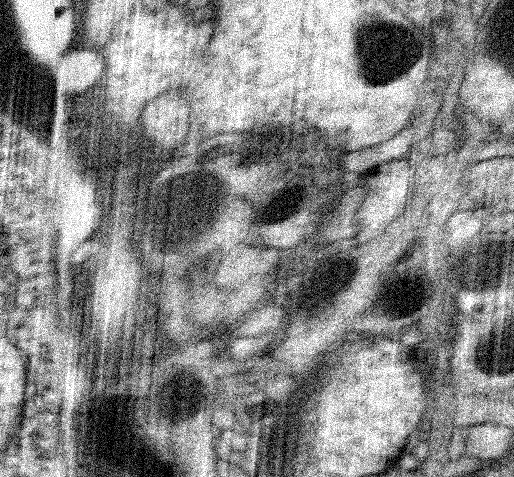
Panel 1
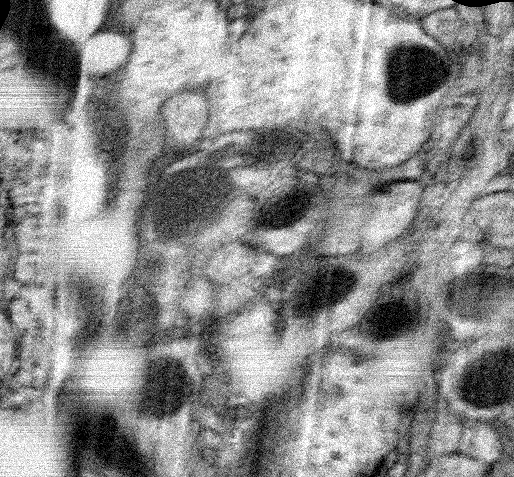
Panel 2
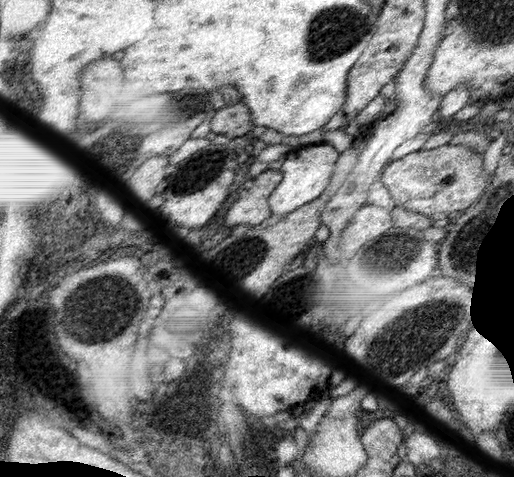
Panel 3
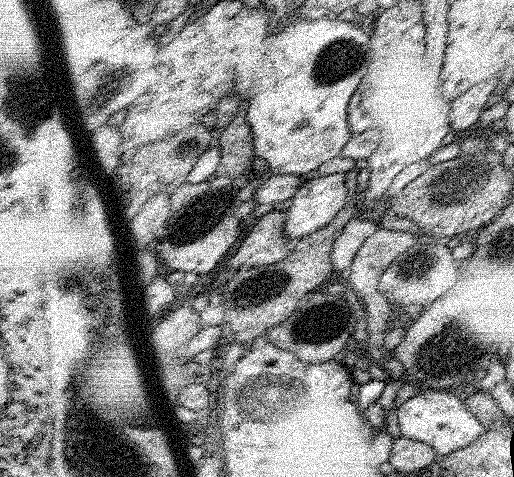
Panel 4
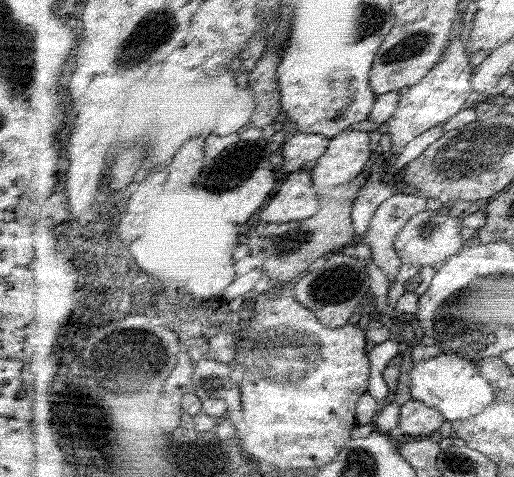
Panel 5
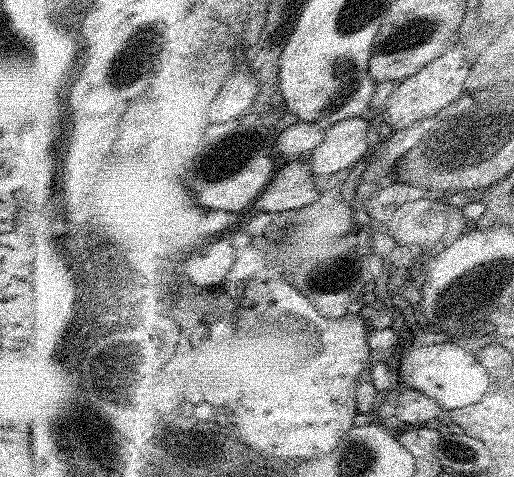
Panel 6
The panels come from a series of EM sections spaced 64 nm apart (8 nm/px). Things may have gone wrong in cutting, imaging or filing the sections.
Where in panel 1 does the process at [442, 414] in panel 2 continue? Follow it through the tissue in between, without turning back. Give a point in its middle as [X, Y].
[474, 409]

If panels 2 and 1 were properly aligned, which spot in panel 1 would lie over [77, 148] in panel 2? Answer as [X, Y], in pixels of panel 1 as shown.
[62, 168]

